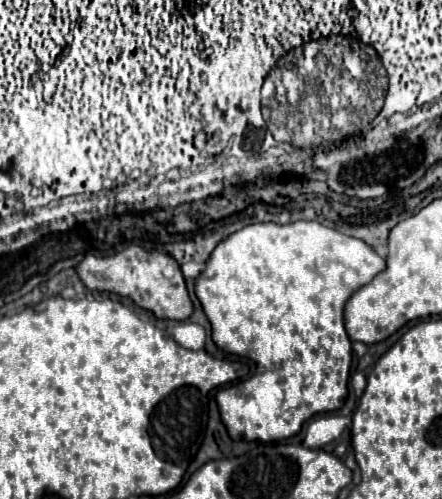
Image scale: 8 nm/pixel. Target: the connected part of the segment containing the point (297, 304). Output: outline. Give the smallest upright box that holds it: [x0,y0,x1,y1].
[195,220,385,442]

